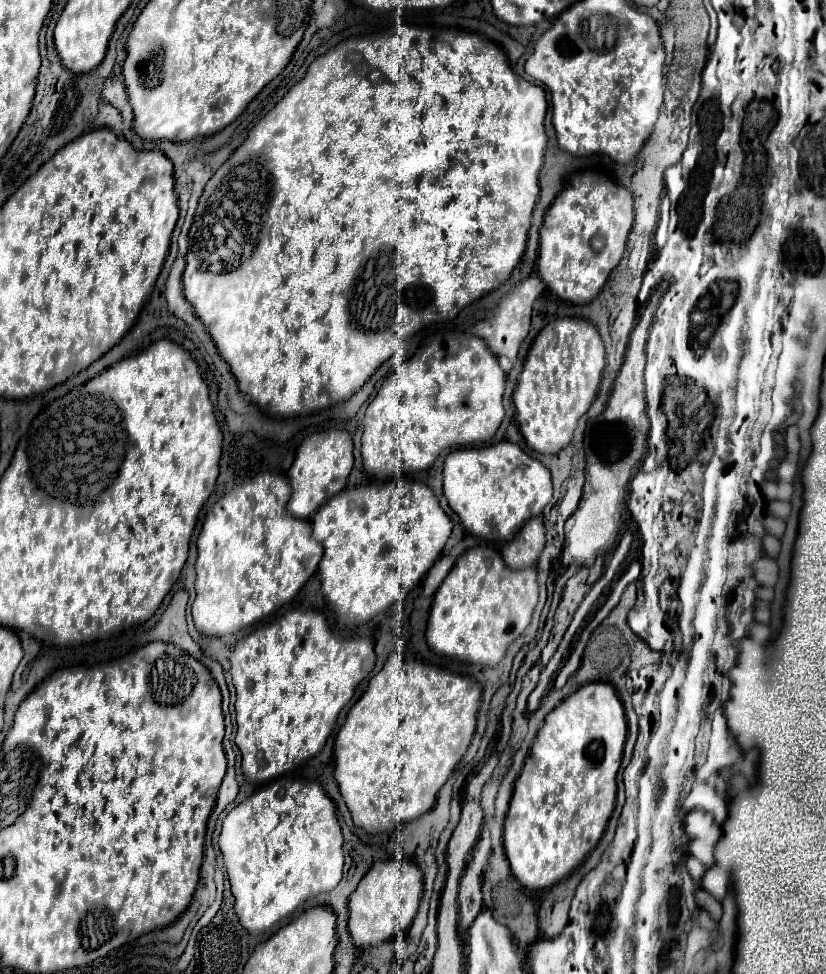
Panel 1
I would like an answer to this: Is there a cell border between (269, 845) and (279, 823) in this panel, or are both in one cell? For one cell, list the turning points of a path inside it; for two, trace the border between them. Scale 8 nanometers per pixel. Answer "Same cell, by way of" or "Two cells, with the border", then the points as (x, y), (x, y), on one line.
Same cell, by way of (278, 832)

